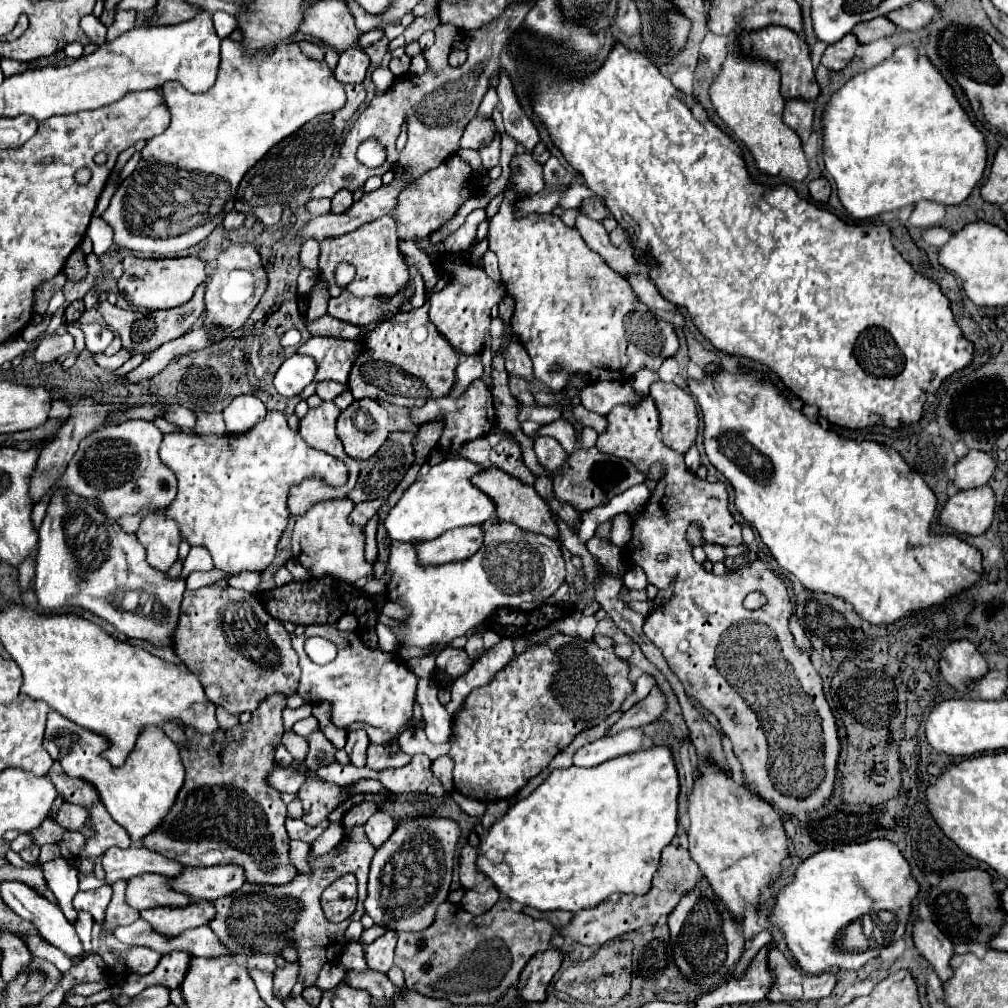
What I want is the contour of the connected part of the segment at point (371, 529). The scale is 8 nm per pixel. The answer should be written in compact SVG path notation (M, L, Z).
M374 516L366 526L366 560L372 560L372 562L378 556L378 550L376 550L376 522L378 522L378 516Z

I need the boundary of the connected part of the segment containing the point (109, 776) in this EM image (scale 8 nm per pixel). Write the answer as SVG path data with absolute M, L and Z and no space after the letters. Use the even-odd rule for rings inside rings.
M54 710L48 712L44 736L44 748L48 754L64 766L66 774L96 784L102 804L110 816L128 832L132 844L140 844L140 836L148 836L148 832L152 832L152 828L156 828L156 824L160 824L160 820L168 814L168 808L176 802L176 792L180 792L184 784L186 774L180 760L180 750L160 728L152 726L146 726L140 732L134 750L120 768L112 768L110 762L100 756L106 746L106 740L98 734L72 724Z

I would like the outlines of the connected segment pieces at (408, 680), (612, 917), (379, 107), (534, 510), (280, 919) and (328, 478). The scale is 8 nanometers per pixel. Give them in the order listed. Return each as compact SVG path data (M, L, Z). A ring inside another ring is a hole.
M312 624L304 630L304 634L290 636L296 654L300 656L302 668L298 694L312 704L328 700L332 704L334 726L346 728L354 722L366 722L374 728L380 728L382 732L388 732L392 738L408 728L408 720L412 718L416 704L416 680L414 672L404 664L398 654L370 650L360 642L356 632L342 632L332 624ZM310 636L322 636L338 648L338 654L330 664L318 666L310 662L308 654L304 652L304 642Z
M670 844L668 848L662 850L660 868L658 868L658 872L656 872L656 876L652 880L650 892L646 892L642 896L626 894L626 896L620 896L620 900L616 904L602 902L602 904L598 904L594 908L584 908L584 910L574 914L572 922L566 928L562 928L562 934L570 936L574 942L580 942L580 944L602 946L602 944L606 944L606 942L610 942L610 940L614 940L618 936L640 930L646 924L656 924L662 916L668 916L676 908L680 898L684 894L688 894L698 884L700 876L702 876L700 868L688 856L688 850Z
M532 2L514 4L514 8L508 8L502 14L502 18L476 30L474 38L468 46L468 60L458 68L452 68L448 64L448 50L444 50L444 24L436 26L436 30L434 30L436 42L424 50L428 70L422 76L416 76L416 74L398 76L394 80L392 88L386 94L378 96L378 100L374 100L360 114L360 118L354 122L352 130L340 150L340 156L338 156L334 168L326 174L326 178L320 184L314 186L312 198L332 198L340 188L348 188L354 192L370 176L383 176L384 172L394 164L400 164L400 166L406 164L406 168L412 168L412 178L416 178L416 176L422 176L424 172L436 168L438 164L442 164L446 158L450 158L458 150L460 136L462 136L464 128L468 126L468 122L474 118L474 114L488 90L488 80L494 74L498 74L498 70L500 70L498 44L502 44L502 42L496 42L492 46L492 40L504 40L504 36L506 36L506 42L508 42L510 36L520 28L522 18L526 16L530 6L532 6ZM406 114L410 116L408 142L406 142L404 150L398 152L394 142L400 134L400 126L402 126ZM368 138L376 138L386 148L386 162L378 168L366 168L364 164L360 164L356 160L356 148ZM346 174L352 174L352 178L348 180Z
M490 466L484 474L478 474L472 478L472 484L476 484L480 490L484 490L498 506L496 516L500 516L502 522L510 522L510 524L518 524L522 530L526 532L536 532L536 534L544 534L548 538L558 540L558 524L554 514L550 512L550 506L546 504L546 500L542 500L534 486L522 484L518 478L508 476L506 472Z
M356 826L348 834L348 844L334 846L328 854L322 854L318 858L310 858L310 874L296 872L294 880L288 884L244 884L240 892L234 892L232 896L222 896L214 902L218 914L210 922L212 932L218 936L222 946L226 946L234 956L254 956L254 954L282 954L288 944L296 944L298 952L298 964L300 964L300 976L298 982L304 986L314 986L318 972L324 968L326 962L332 958L336 960L336 942L346 940L346 928L354 918L362 918L366 914L364 900L368 896L366 884L368 884L368 868L370 860L374 856L376 848L368 844L368 838L364 836L364 828ZM344 874L356 874L358 878L358 910L354 916L350 916L342 924L332 924L326 920L322 908L320 908L320 896L322 892L340 876Z
M276 410L268 412L264 420L244 434L166 434L160 446L160 460L178 478L178 496L162 514L178 522L184 542L190 546L204 546L212 554L214 566L230 576L244 570L262 572L272 564L280 538L288 526L290 512L286 500L292 484L298 484L308 476L320 476L332 488L342 488L348 482L346 464L326 452L308 448L302 436L288 428L286 416Z

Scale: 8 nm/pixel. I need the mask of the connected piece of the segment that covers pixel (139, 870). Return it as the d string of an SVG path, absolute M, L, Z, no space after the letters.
M110 848L104 852L102 868L106 872L106 884L116 880L128 880L132 876L154 872L164 876L178 876L184 866L176 864L176 860L164 860L164 856L148 850L148 848Z

